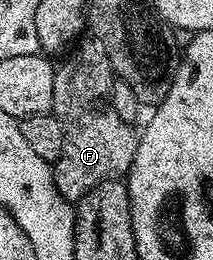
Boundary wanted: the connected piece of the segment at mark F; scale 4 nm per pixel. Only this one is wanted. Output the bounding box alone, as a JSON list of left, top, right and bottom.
[51,39,139,203]

